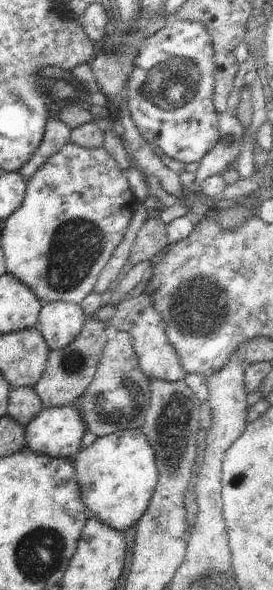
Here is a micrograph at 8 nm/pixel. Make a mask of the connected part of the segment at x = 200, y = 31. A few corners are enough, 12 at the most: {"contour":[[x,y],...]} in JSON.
{"contour":[[169,17],[126,83],[143,139],[217,149],[213,38]]}

